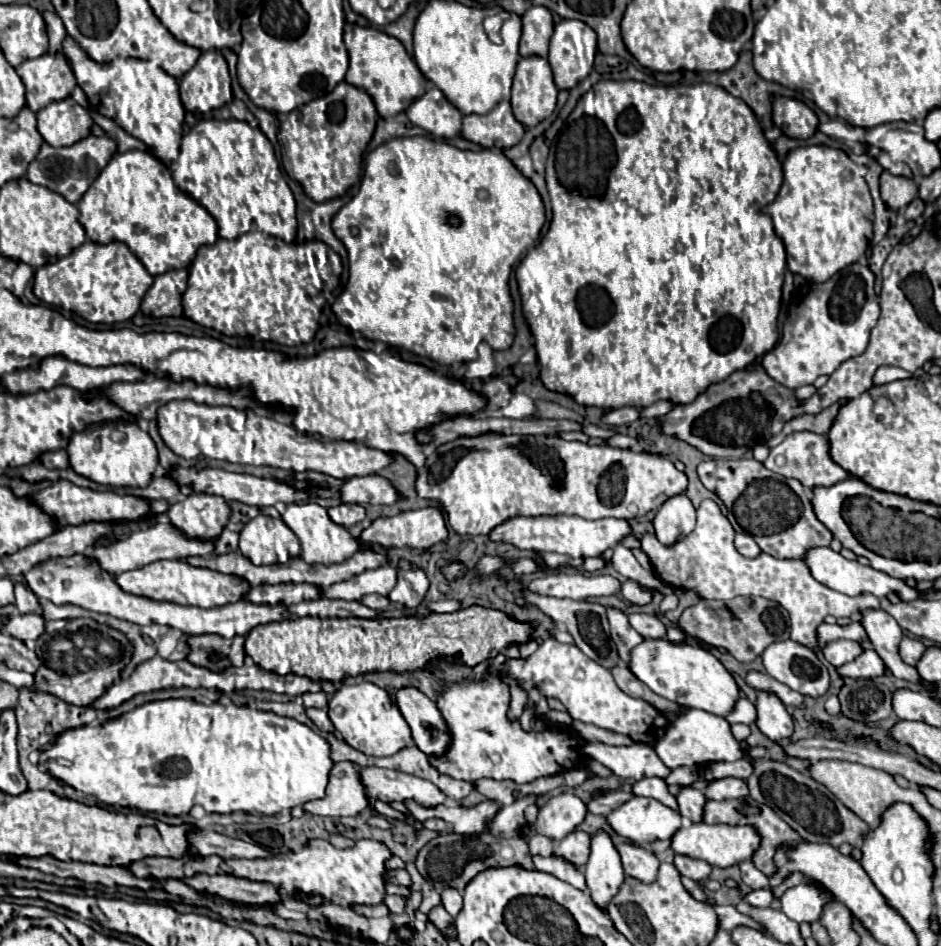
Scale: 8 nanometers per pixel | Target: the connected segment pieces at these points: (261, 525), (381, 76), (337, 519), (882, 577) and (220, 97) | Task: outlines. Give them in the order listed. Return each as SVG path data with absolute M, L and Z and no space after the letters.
M259 514L241 530L239 552L255 566L263 566L297 558L301 546L281 518Z
M347 24L345 30L348 32L344 35L344 44L349 55L345 80L371 96L377 114L383 120L391 120L397 114L405 112L413 104L413 100L425 94L425 78L397 38L387 36L374 27Z
M341 504L335 508L329 508L329 516L335 524L339 524L343 528L351 528L353 524L357 524L365 518L365 510L359 504Z
M815 548L815 550L809 550L807 552L807 558L805 558L805 564L809 566L811 574L815 580L819 580L821 584L837 590L837 592L843 592L847 596L859 596L859 594L875 594L875 596L887 596L889 592L895 592L901 600L917 600L921 596L921 592L917 588L911 588L907 586L903 580L897 580L885 572L879 572L871 566L861 566L857 560L845 560L841 554L833 552L831 548Z
M203 52L197 64L179 78L181 102L189 112L209 112L233 100L227 62L221 52Z

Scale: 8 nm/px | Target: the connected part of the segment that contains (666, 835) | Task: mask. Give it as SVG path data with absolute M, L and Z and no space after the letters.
M635 796L621 808L607 814L607 824L633 844L669 840L681 828L679 812L655 798Z

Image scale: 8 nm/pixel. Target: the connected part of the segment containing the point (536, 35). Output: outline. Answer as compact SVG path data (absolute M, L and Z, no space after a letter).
M533 6L523 14L523 34L519 42L521 56L547 56L553 34L553 18L545 6Z

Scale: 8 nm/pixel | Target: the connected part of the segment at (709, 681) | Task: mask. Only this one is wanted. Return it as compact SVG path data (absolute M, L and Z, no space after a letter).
M643 640L631 652L629 668L653 692L685 708L699 708L715 716L727 716L739 700L739 688L733 676L713 654L699 646L671 644L667 640Z

